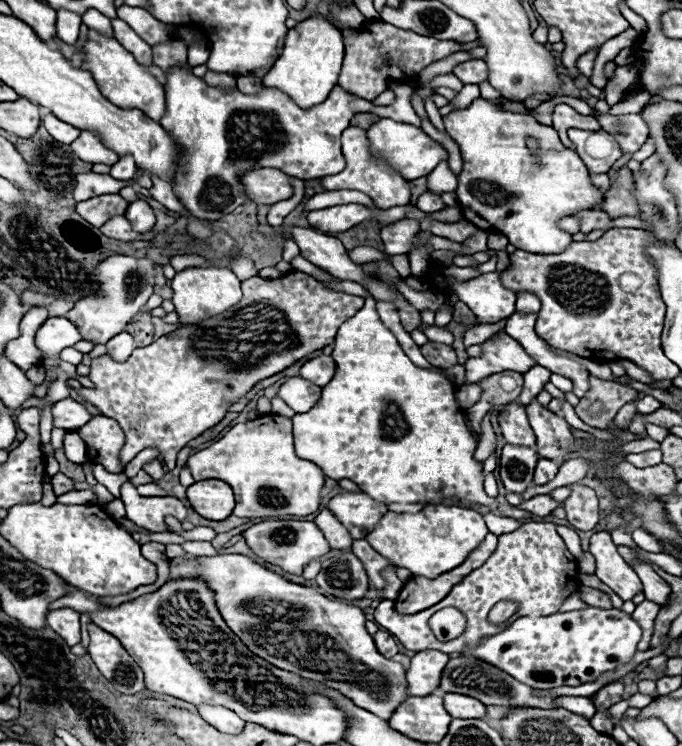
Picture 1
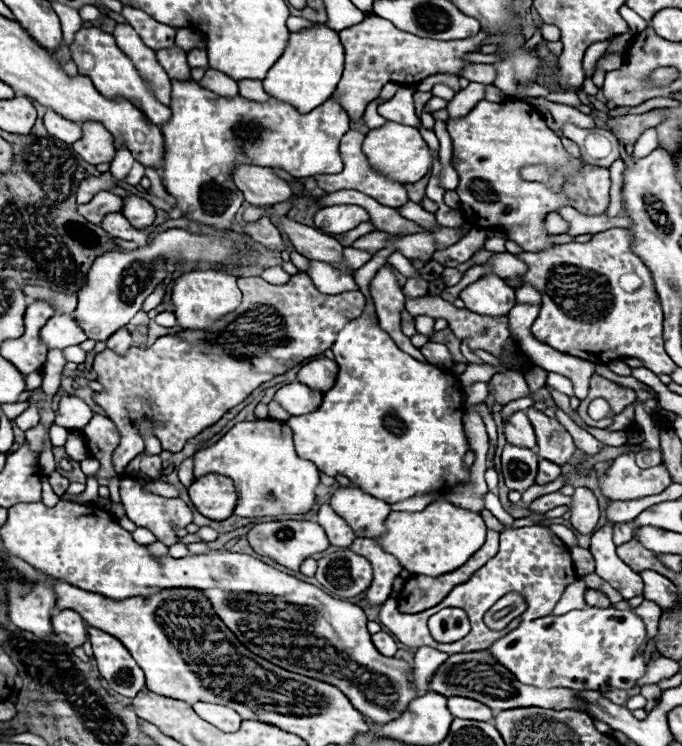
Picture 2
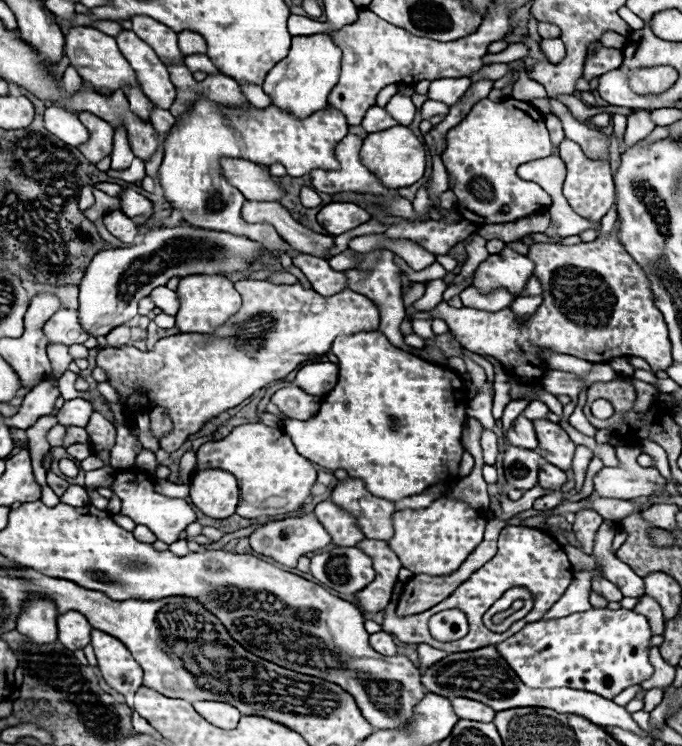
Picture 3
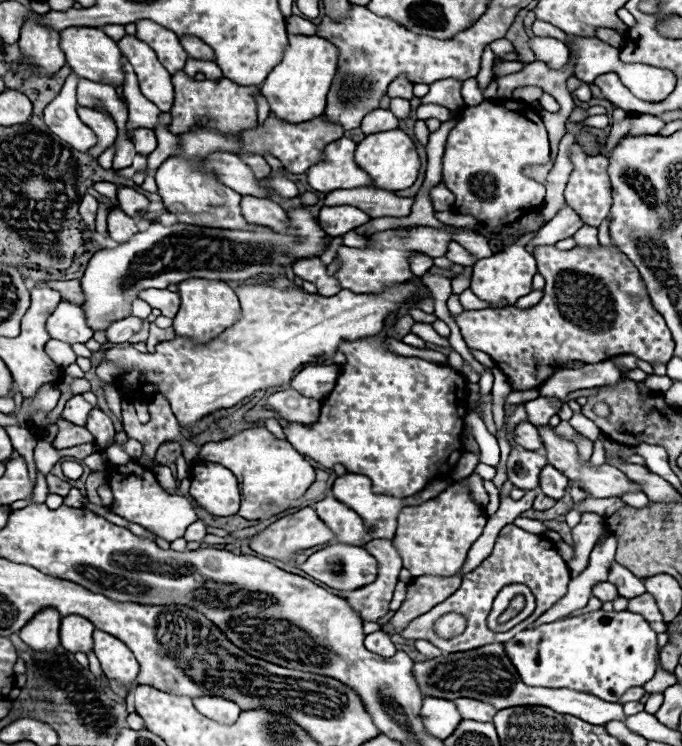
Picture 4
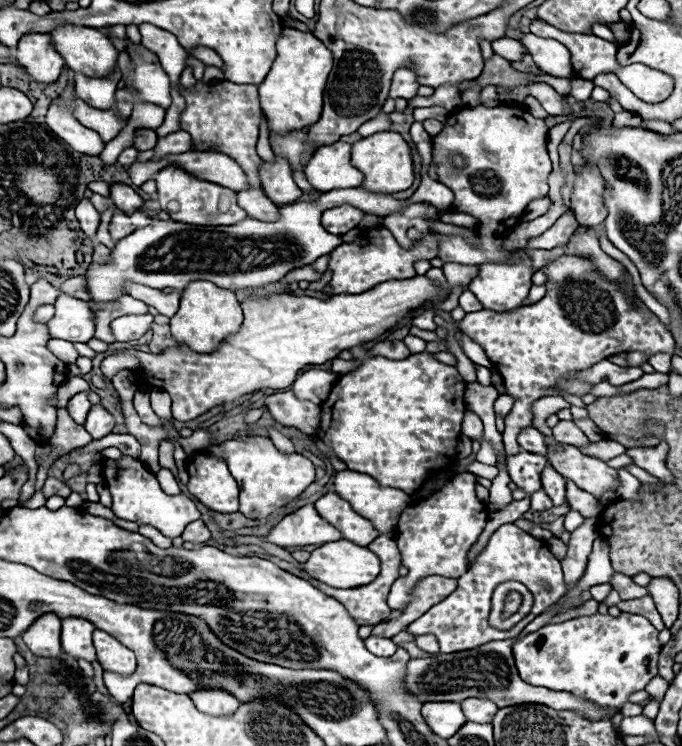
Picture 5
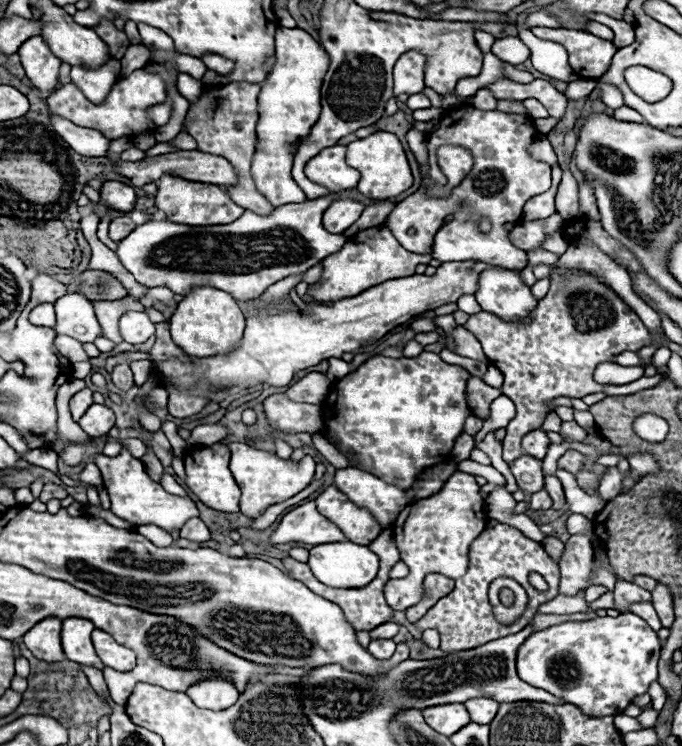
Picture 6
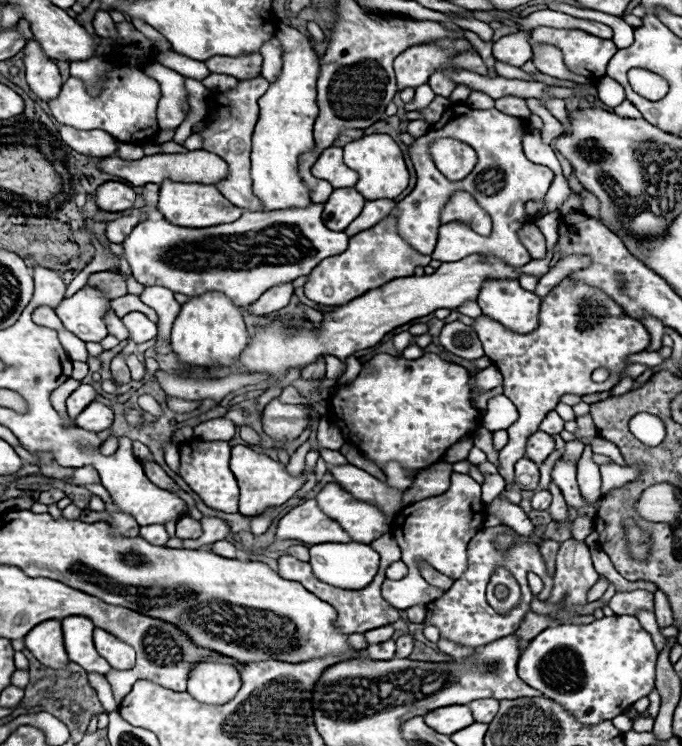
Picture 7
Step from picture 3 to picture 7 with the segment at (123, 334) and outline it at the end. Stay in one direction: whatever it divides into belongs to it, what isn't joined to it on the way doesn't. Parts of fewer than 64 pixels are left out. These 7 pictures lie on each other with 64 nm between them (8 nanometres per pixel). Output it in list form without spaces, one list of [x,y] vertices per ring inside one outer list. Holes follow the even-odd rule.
[[[130,312],[122,318],[122,322],[128,328],[130,338],[134,342],[146,342],[156,336],[156,324],[152,320],[148,320],[148,316],[142,312]]]

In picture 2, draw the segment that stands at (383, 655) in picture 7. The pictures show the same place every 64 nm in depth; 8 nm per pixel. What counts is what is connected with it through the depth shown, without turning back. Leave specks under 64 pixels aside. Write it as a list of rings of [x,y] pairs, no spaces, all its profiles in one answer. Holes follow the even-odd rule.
[[[388,632],[372,634],[372,642],[374,642],[374,646],[380,650],[380,654],[384,654],[384,656],[394,656],[394,652],[398,650],[398,648],[396,648],[396,640],[394,640]]]

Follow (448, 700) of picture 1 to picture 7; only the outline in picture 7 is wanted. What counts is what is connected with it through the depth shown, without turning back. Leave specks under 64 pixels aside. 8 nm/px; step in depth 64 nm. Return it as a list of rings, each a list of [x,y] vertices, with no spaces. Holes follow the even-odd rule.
[[[480,698],[480,700],[470,702],[470,708],[472,708],[476,722],[488,724],[498,712],[498,700],[496,698]]]

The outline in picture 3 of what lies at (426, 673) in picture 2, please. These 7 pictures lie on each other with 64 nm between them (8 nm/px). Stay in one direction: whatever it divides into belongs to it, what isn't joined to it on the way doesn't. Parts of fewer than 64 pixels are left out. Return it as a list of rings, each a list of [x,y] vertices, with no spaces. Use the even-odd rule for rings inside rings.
[[[418,644],[418,656],[420,656],[420,668],[432,666],[432,662],[438,662],[440,658],[444,658],[444,650],[432,648],[430,644]]]

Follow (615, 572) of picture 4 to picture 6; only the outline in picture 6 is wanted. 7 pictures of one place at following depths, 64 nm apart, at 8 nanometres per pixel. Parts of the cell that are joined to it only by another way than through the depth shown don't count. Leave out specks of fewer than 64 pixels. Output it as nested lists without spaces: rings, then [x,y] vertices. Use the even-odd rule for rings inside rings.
[[[618,580],[616,582],[616,590],[614,590],[614,602],[616,602],[616,610],[622,614],[622,612],[628,612],[628,608],[634,604],[634,602],[652,602],[652,594],[632,582],[626,582],[626,580]]]

